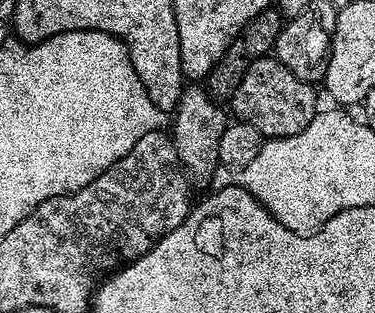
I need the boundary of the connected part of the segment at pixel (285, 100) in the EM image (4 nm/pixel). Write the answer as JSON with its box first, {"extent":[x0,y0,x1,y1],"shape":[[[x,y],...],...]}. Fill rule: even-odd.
{"extent":[231,57,319,139],"shape":[[[266,57],[255,61],[251,69],[239,81],[239,89],[235,89],[231,106],[238,120],[250,123],[265,139],[282,139],[291,137],[307,125],[319,114],[317,95],[313,92],[314,84],[307,79],[295,77],[287,65],[283,65],[276,57]],[[299,92],[299,97],[293,93]]]}

